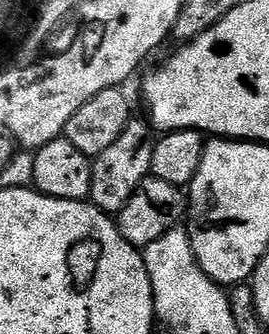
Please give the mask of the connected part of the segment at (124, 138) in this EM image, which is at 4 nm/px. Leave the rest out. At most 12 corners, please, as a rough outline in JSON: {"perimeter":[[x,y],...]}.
{"perimeter":[[129,121],[92,159],[88,198],[115,216],[152,172],[157,135]]}

